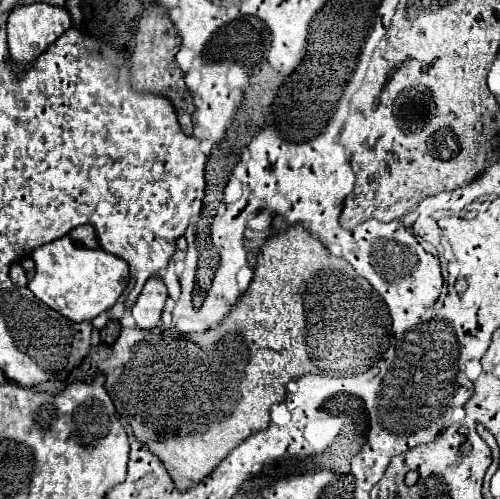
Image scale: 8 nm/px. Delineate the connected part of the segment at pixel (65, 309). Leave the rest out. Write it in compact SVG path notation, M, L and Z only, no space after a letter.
M69 235L37 247L31 259L35 261L35 275L27 287L39 301L59 311L69 321L91 321L111 309L129 281L129 265L123 259L103 249L81 247L73 243Z

